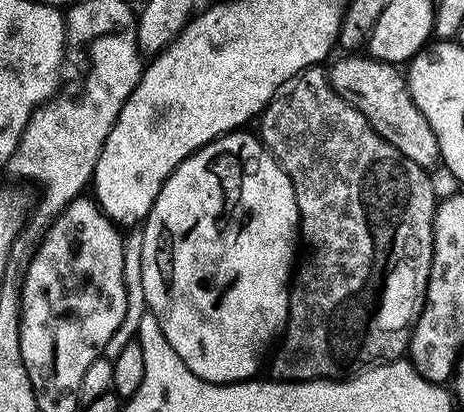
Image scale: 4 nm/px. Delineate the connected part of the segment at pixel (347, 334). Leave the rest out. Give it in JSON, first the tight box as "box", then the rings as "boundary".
{"box":[256,65,436,381],"boundary":[[[322,65],[305,67],[303,71],[296,73],[288,81],[284,81],[284,85],[276,89],[274,96],[266,104],[257,123],[256,131],[262,144],[268,148],[275,161],[281,165],[284,173],[292,181],[300,220],[300,262],[292,275],[286,329],[280,336],[280,346],[273,352],[273,355],[275,354],[273,378],[278,381],[313,381],[315,379],[341,381],[379,361],[401,360],[410,346],[410,336],[404,332],[415,322],[416,313],[421,312],[424,306],[426,286],[432,269],[436,198],[427,168],[416,165],[416,161],[408,161],[408,157],[404,157],[400,149],[388,145],[388,141],[384,141],[384,137],[380,137],[380,133],[372,129],[364,113],[360,113],[360,109],[352,109],[352,105],[348,105],[348,101],[344,101],[344,97],[340,97],[340,93],[332,89],[327,68]]]}

